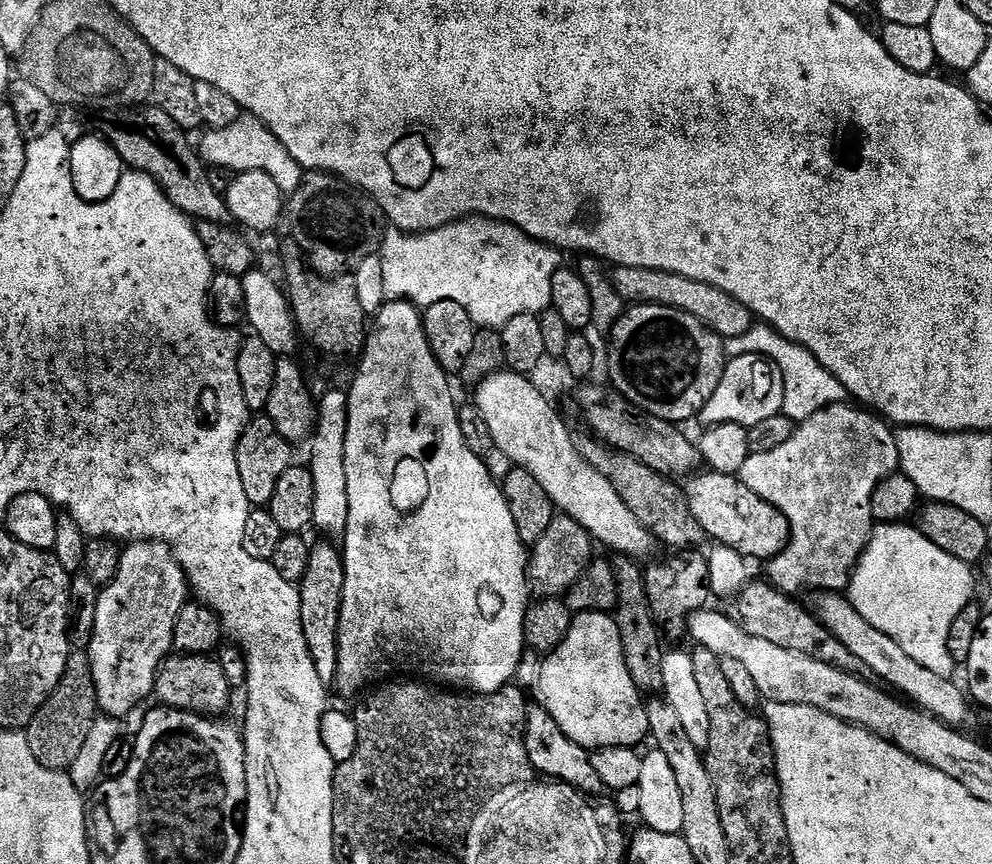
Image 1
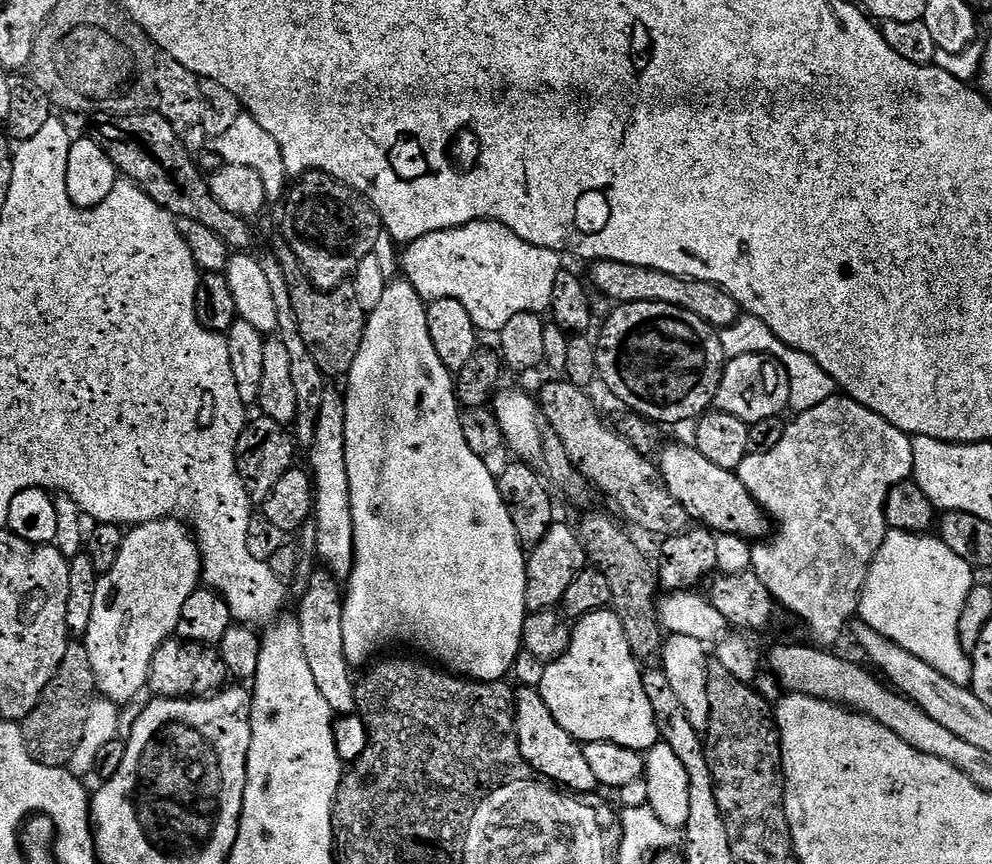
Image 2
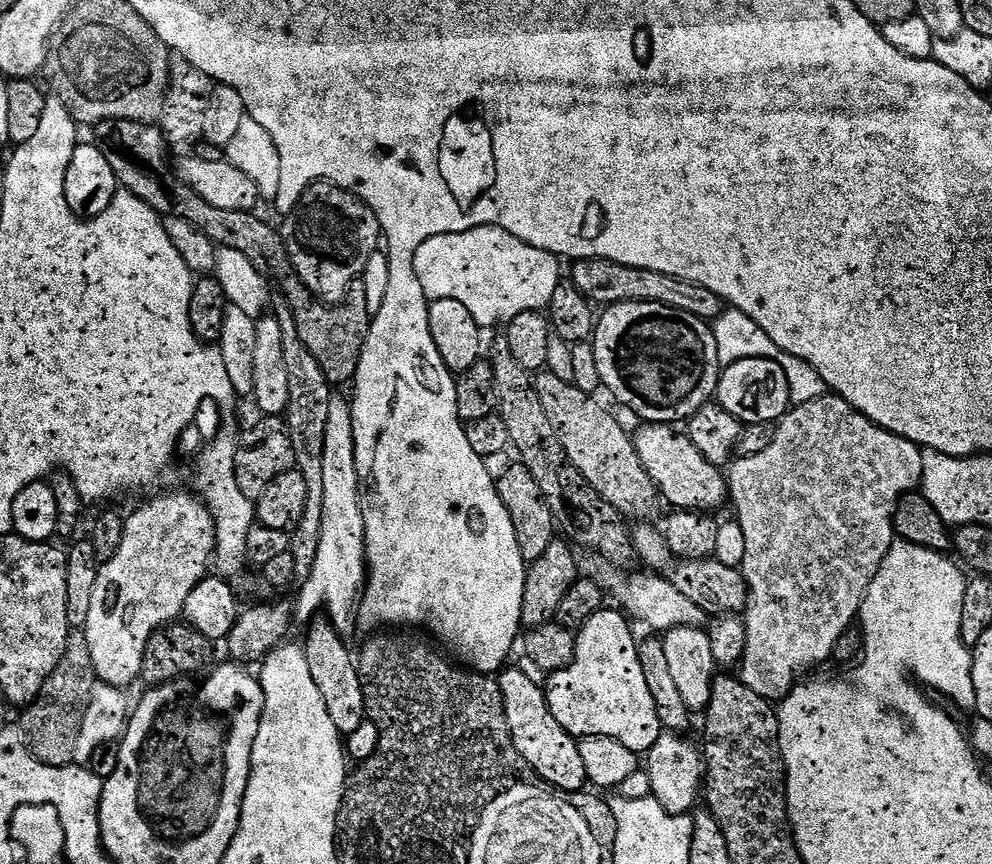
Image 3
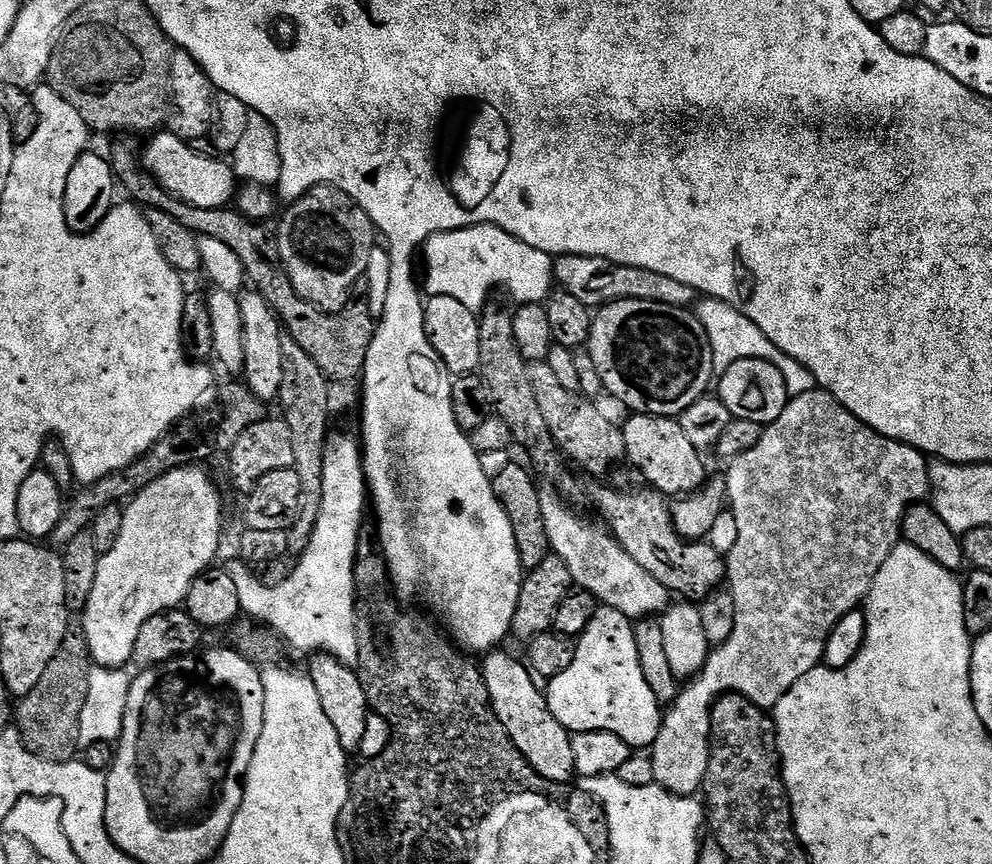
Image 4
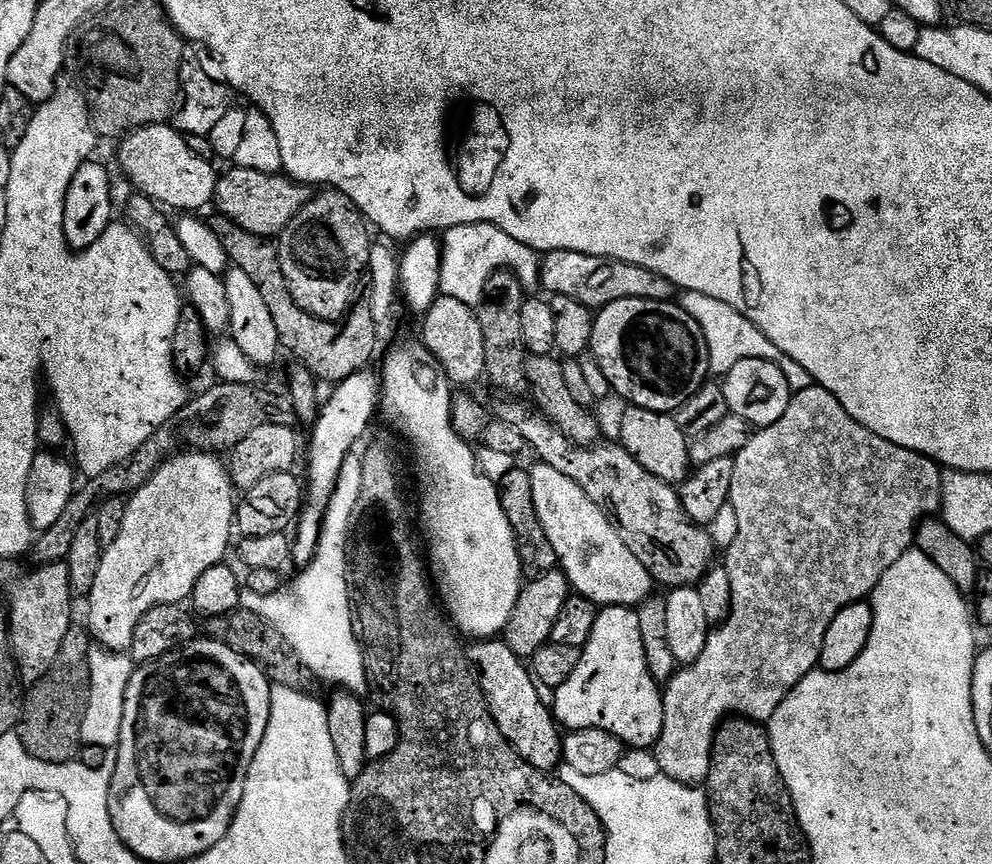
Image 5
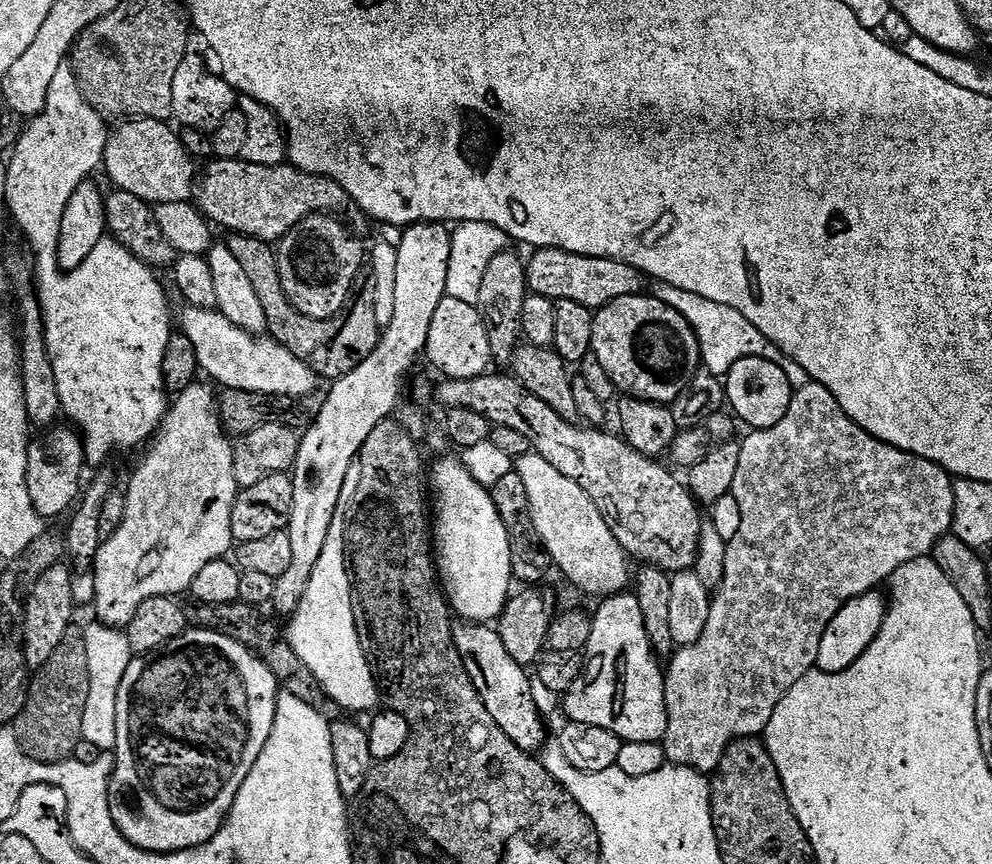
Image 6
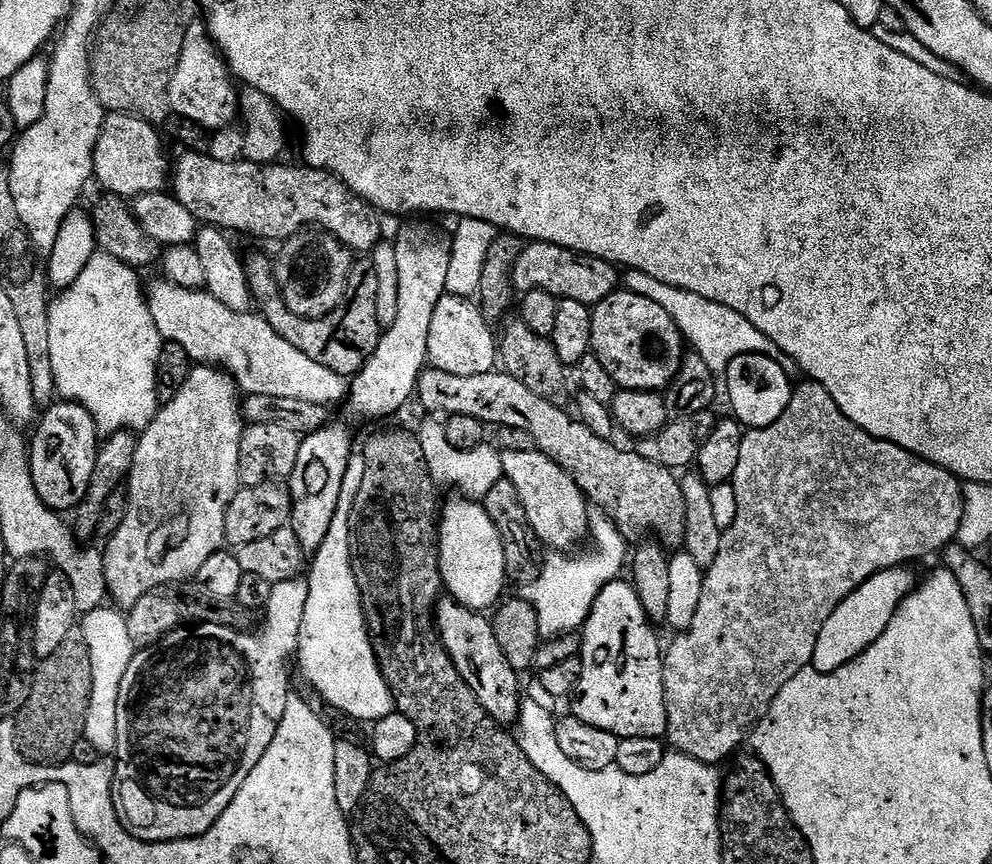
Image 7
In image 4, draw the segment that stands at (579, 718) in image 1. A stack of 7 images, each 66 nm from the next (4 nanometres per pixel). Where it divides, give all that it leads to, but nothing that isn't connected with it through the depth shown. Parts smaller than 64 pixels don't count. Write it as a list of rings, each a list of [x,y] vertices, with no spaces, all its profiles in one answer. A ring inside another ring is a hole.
[[[597,607],[594,618],[590,618],[590,626],[575,641],[576,653],[574,662],[562,674],[547,681],[546,695],[548,705],[562,722],[569,733],[577,732],[609,732],[618,734],[622,742],[626,742],[634,750],[648,750],[660,733],[662,723],[662,706],[654,698],[654,690],[642,676],[642,665],[638,662],[638,646],[634,642],[634,624],[626,614],[613,608]]]

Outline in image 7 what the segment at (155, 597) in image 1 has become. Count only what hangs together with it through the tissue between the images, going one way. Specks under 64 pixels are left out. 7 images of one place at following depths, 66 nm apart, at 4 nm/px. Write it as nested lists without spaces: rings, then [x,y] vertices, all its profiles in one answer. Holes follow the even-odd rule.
[[[196,366],[193,367],[192,372],[186,378],[186,382],[182,382],[182,390],[178,390],[177,396],[168,404],[163,405],[157,411],[156,417],[149,422],[147,428],[139,433],[136,449],[134,450],[134,466],[130,470],[126,481],[126,491],[128,493],[126,518],[122,522],[122,526],[118,526],[118,530],[107,541],[108,549],[103,549],[102,552],[106,586],[108,587],[107,595],[113,605],[127,610],[134,606],[134,602],[138,602],[138,598],[142,598],[146,594],[167,589],[170,584],[191,581],[198,574],[198,570],[202,570],[206,558],[210,558],[210,554],[219,552],[225,547],[226,510],[242,487],[240,471],[238,470],[238,450],[240,449],[240,439],[245,427],[245,421],[242,419],[242,396],[236,387],[235,380],[219,367]]]

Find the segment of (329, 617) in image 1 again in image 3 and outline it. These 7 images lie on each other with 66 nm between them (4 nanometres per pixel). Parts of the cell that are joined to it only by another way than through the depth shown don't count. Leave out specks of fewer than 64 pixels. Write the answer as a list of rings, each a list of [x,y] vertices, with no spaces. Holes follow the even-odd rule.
[[[323,623],[311,625],[313,628],[309,630],[308,637],[302,640],[302,647],[306,654],[306,662],[310,665],[310,674],[322,693],[322,702],[326,702],[326,711],[330,713],[330,719],[341,734],[347,734],[358,730],[358,726],[366,722],[360,670],[354,659],[354,652],[344,645],[345,637],[337,628],[332,627],[331,623]]]

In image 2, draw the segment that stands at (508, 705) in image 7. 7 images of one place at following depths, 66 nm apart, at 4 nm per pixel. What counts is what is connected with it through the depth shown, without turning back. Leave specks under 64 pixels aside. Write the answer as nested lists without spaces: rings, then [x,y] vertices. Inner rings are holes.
[[[524,688],[515,693],[516,701],[516,737],[518,746],[522,750],[522,758],[535,770],[536,775],[561,789],[572,794],[592,794],[598,785],[594,773],[586,762],[586,754],[580,743],[550,714],[550,706],[542,698],[542,694],[535,688]],[[584,792],[584,793],[580,793]]]

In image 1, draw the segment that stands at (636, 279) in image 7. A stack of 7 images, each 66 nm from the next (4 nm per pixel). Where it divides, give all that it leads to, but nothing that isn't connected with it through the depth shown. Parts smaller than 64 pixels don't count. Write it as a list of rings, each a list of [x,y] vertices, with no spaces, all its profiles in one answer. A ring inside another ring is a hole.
[[[753,323],[752,328],[746,330],[746,334],[738,334],[738,338],[726,341],[726,352],[729,357],[746,354],[767,356],[772,363],[779,366],[784,379],[783,415],[791,420],[799,422],[818,414],[818,410],[828,408],[832,404],[845,403],[846,393],[842,382],[838,382],[838,378],[834,378],[834,374],[830,374],[830,370],[826,370],[826,366],[822,366],[822,362],[818,362],[818,358],[814,358],[814,354],[810,354],[810,350],[806,350],[803,344],[790,342],[771,324]]]

